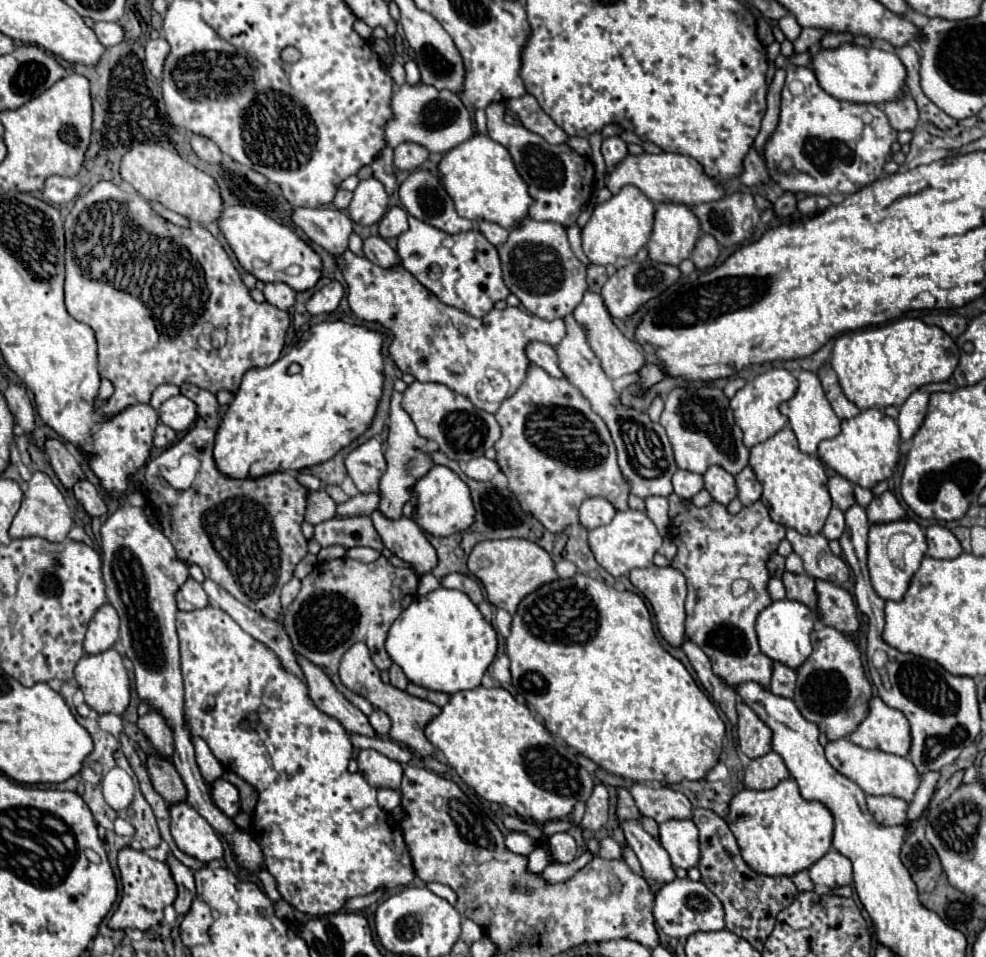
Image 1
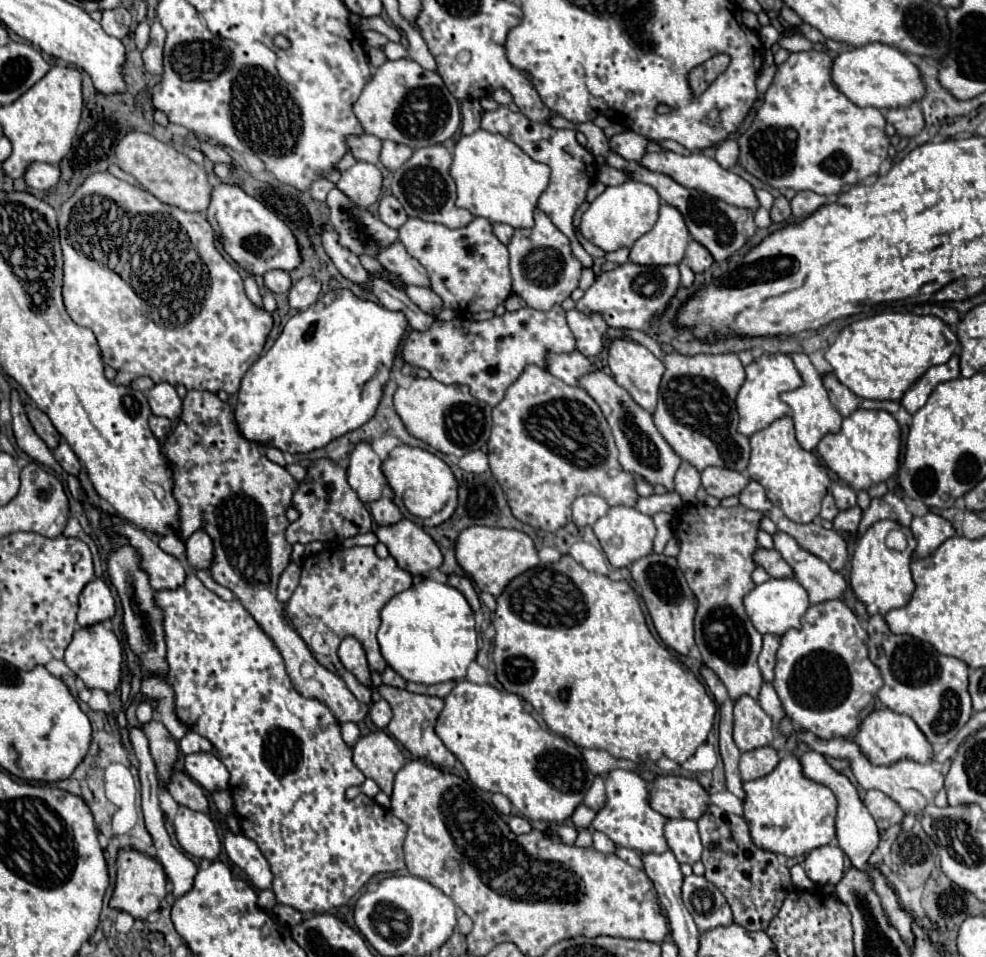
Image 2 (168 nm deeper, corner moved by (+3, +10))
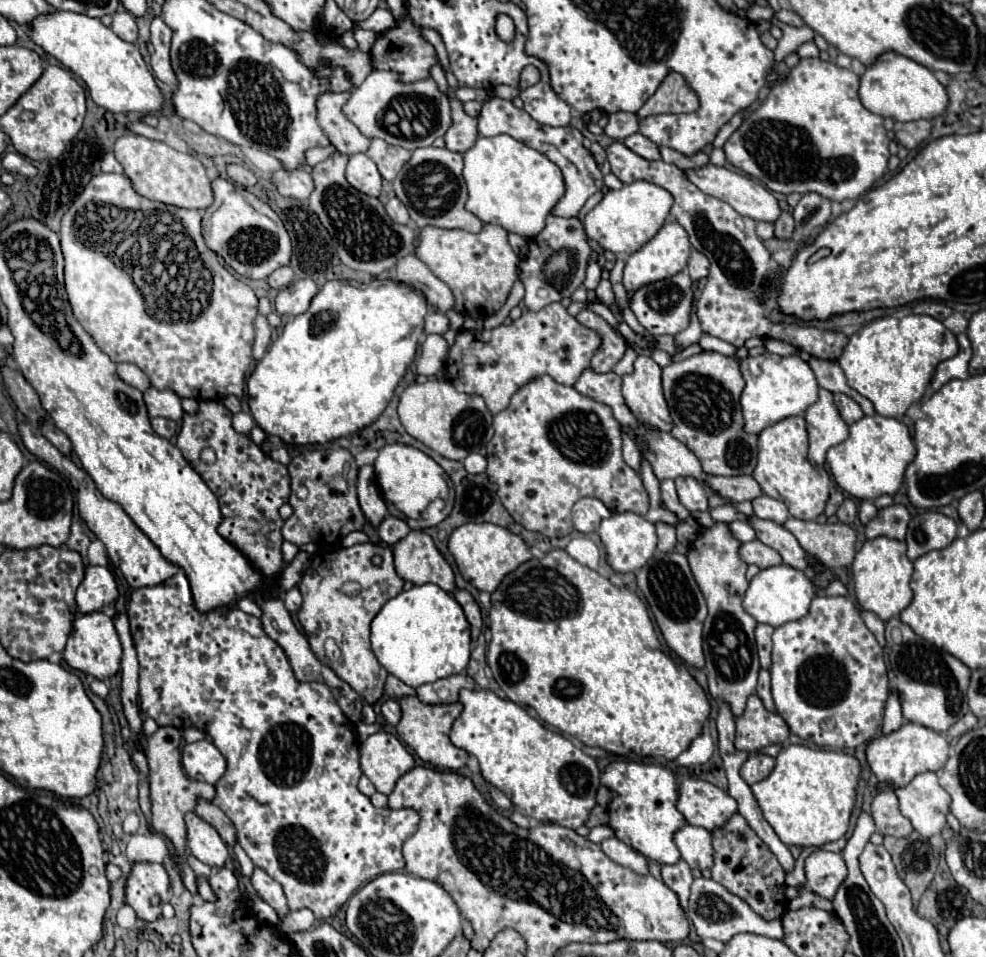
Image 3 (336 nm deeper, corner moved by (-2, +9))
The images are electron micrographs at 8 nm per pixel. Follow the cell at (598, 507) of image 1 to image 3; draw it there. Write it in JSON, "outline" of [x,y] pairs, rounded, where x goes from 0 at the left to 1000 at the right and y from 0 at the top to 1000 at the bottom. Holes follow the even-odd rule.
{"outline":[[[589,520],[581,529],[581,550],[585,556],[591,556],[591,558],[603,556],[608,552],[610,543],[614,543],[618,539],[620,539],[620,535],[605,520]]]}

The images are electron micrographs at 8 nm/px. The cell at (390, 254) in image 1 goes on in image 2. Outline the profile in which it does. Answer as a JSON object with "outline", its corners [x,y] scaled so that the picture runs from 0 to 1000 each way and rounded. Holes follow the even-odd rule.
{"outline":[[[402,252],[400,256],[394,256],[391,260],[387,260],[387,264],[383,264],[381,271],[385,273],[385,277],[389,281],[394,281],[396,285],[402,285],[414,298],[436,300],[432,281],[420,269],[414,266],[414,262],[410,260],[408,254]]]}

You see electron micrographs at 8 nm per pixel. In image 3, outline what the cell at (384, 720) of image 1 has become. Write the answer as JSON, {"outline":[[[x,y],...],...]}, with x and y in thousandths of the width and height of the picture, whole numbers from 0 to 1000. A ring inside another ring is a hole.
{"outline":[[[395,729],[388,738],[386,738],[386,744],[388,744],[388,748],[390,748],[390,752],[395,754],[395,757],[403,757],[405,754],[405,750],[407,750],[407,740],[405,740],[405,734],[403,731],[399,731],[399,729]]]}

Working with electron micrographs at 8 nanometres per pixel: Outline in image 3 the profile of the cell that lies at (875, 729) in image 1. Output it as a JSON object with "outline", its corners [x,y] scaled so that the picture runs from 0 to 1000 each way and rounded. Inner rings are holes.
{"outline":[[[916,757],[910,765],[894,769],[889,773],[883,773],[879,777],[879,796],[889,811],[891,817],[902,817],[904,823],[916,823],[920,821],[930,809],[936,807],[950,807],[958,800],[962,790],[962,775],[956,767],[932,759],[932,757]]]}

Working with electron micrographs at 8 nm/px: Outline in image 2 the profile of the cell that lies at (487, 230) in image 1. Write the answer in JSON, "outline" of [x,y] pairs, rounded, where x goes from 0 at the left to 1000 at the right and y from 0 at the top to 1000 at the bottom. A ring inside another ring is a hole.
{"outline":[[[501,233],[501,235],[499,235],[499,241],[501,241],[501,246],[503,246],[509,254],[515,254],[517,248],[519,248],[519,243],[521,243],[521,239],[519,239],[517,235],[511,235],[511,233]]]}

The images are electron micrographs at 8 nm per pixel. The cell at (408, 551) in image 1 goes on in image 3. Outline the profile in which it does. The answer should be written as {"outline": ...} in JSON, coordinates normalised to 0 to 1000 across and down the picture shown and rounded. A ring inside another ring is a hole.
{"outline":[[[415,556],[415,560],[399,571],[401,594],[409,606],[419,610],[443,610],[453,621],[459,621],[461,606],[453,585],[445,579],[439,564],[431,556]]]}

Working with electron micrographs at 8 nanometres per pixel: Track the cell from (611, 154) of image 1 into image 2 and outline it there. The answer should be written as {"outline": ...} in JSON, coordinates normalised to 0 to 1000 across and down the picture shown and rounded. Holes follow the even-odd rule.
{"outline":[[[633,137],[633,139],[627,139],[627,141],[619,143],[617,152],[629,164],[633,164],[637,168],[647,168],[655,160],[657,147],[643,137]]]}

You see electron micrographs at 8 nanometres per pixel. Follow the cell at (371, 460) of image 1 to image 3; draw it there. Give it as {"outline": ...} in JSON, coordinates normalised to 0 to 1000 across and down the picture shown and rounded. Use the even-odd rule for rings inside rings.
{"outline":[[[368,487],[364,489],[364,499],[362,499],[362,520],[364,520],[364,529],[366,535],[370,539],[370,543],[382,552],[386,548],[386,543],[392,539],[392,531],[390,531],[390,522],[384,516],[384,510],[380,506],[380,495],[378,495],[378,487]]]}

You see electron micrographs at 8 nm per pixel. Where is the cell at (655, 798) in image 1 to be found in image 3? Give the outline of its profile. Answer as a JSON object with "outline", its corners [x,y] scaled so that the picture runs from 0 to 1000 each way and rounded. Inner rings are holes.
{"outline":[[[699,813],[689,821],[689,848],[701,863],[725,867],[747,848],[747,838],[721,817]]]}

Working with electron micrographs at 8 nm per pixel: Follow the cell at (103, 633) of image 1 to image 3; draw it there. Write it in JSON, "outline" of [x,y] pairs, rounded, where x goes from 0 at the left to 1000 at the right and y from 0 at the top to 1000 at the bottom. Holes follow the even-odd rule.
{"outline":[[[88,591],[76,627],[82,642],[98,639],[119,625],[119,610],[106,591]]]}

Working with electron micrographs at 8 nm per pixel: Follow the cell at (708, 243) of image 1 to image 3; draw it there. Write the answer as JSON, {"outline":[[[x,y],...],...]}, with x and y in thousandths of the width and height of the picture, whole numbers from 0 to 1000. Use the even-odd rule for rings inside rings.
{"outline":[[[703,261],[703,263],[701,263],[701,268],[699,268],[697,284],[699,284],[699,288],[701,288],[703,293],[707,293],[707,295],[709,295],[711,290],[715,290],[715,288],[719,286],[719,272],[717,272],[711,263]]]}

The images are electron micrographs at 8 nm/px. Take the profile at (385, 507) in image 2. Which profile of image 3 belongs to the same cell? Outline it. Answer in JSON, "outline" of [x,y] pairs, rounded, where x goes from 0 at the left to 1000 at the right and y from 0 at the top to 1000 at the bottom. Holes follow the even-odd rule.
{"outline":[[[390,539],[390,543],[384,548],[384,560],[390,568],[399,571],[405,564],[409,564],[415,558],[415,550],[407,543],[407,541],[399,541],[399,539]]]}

